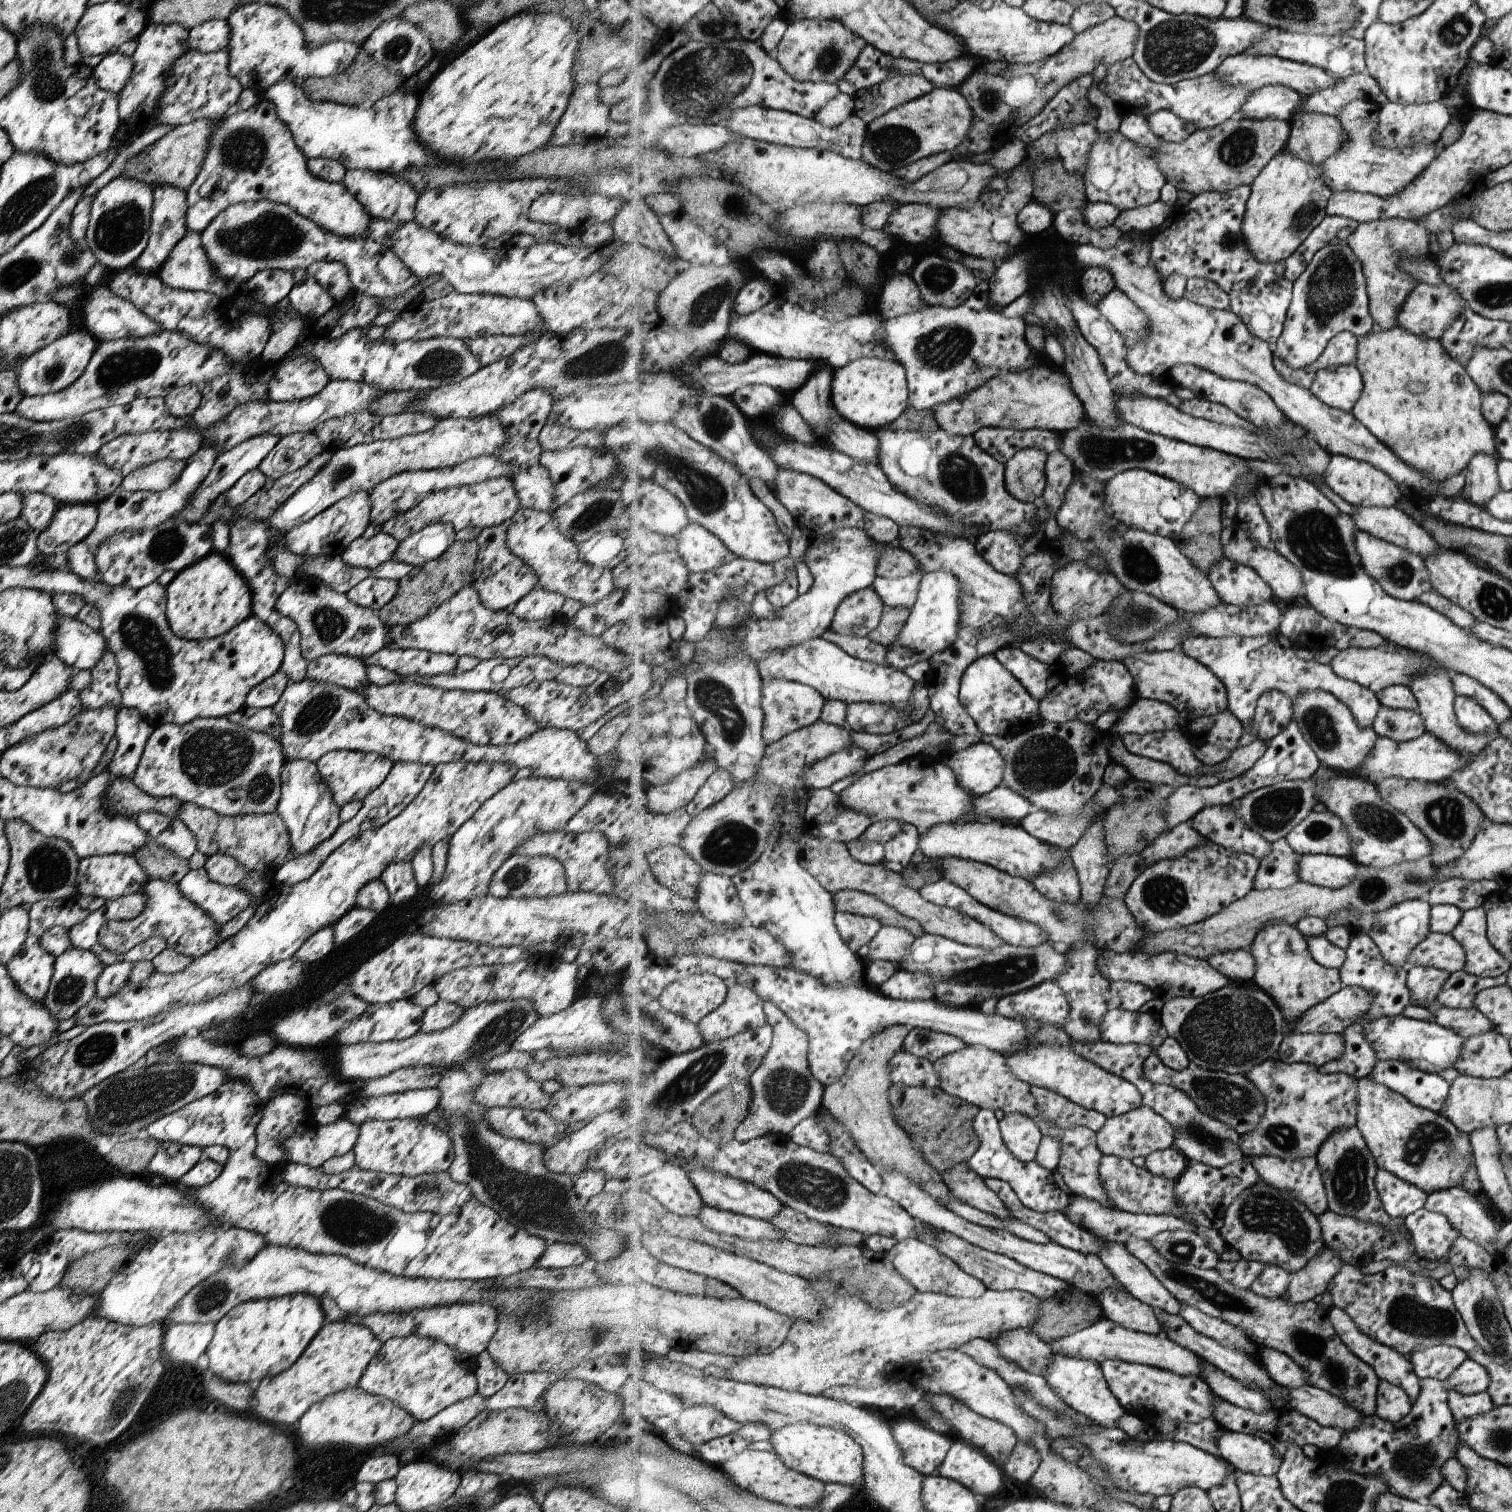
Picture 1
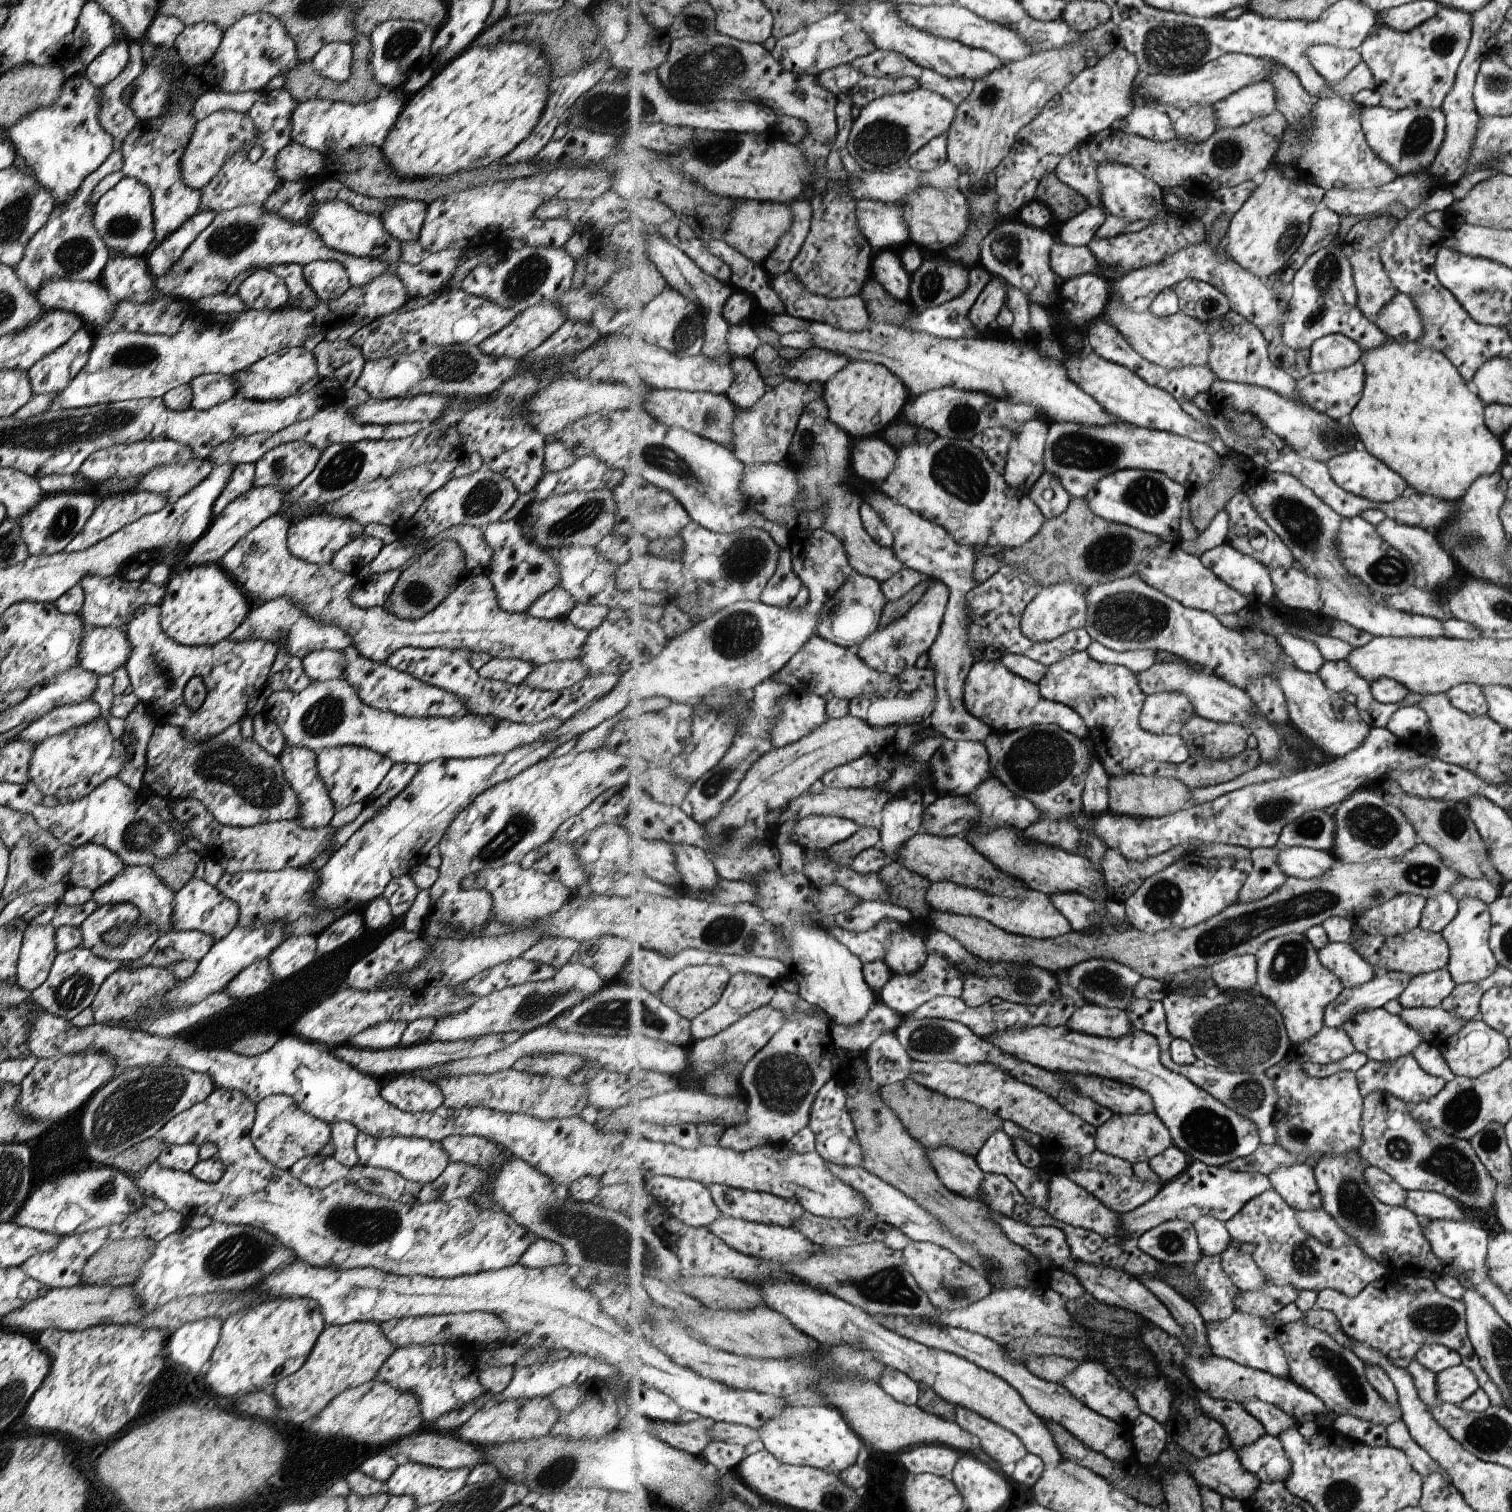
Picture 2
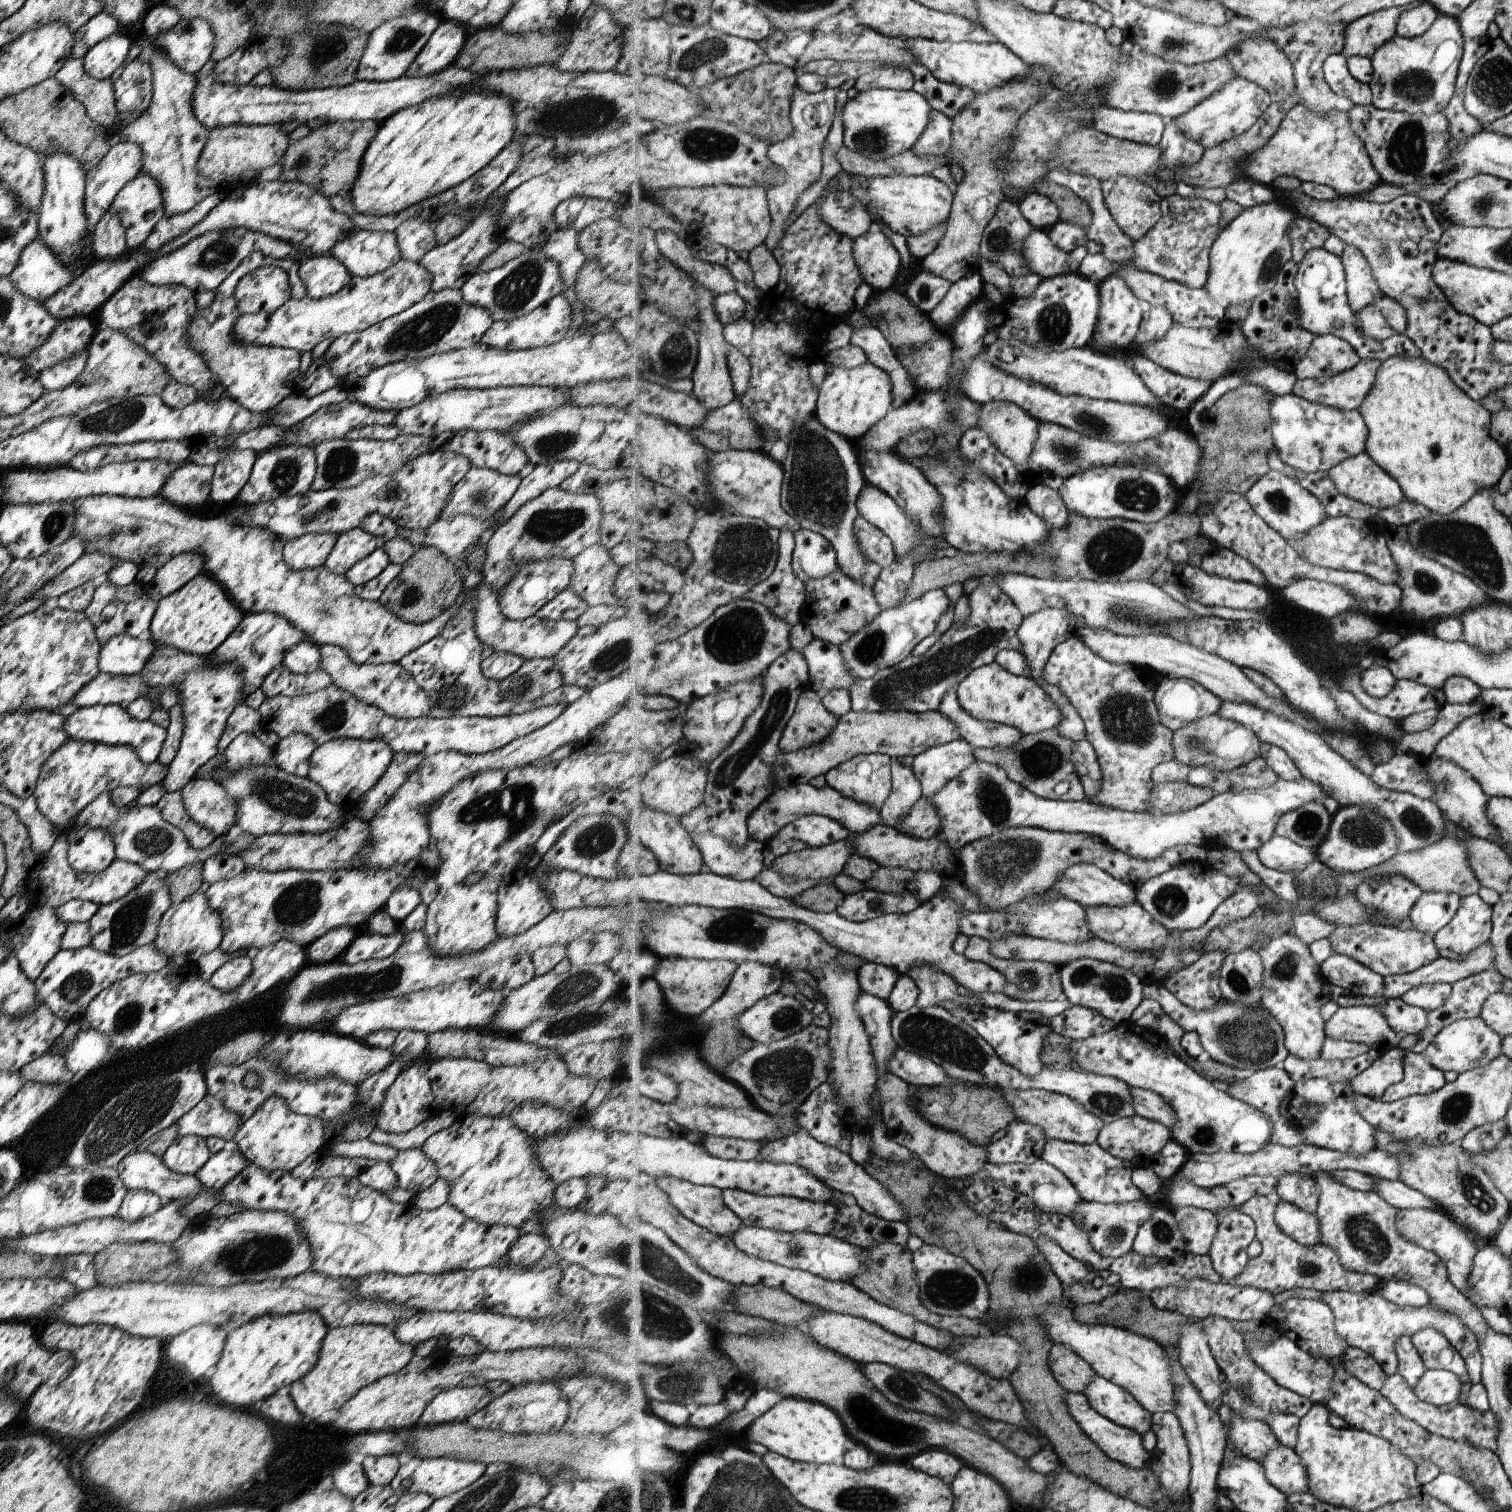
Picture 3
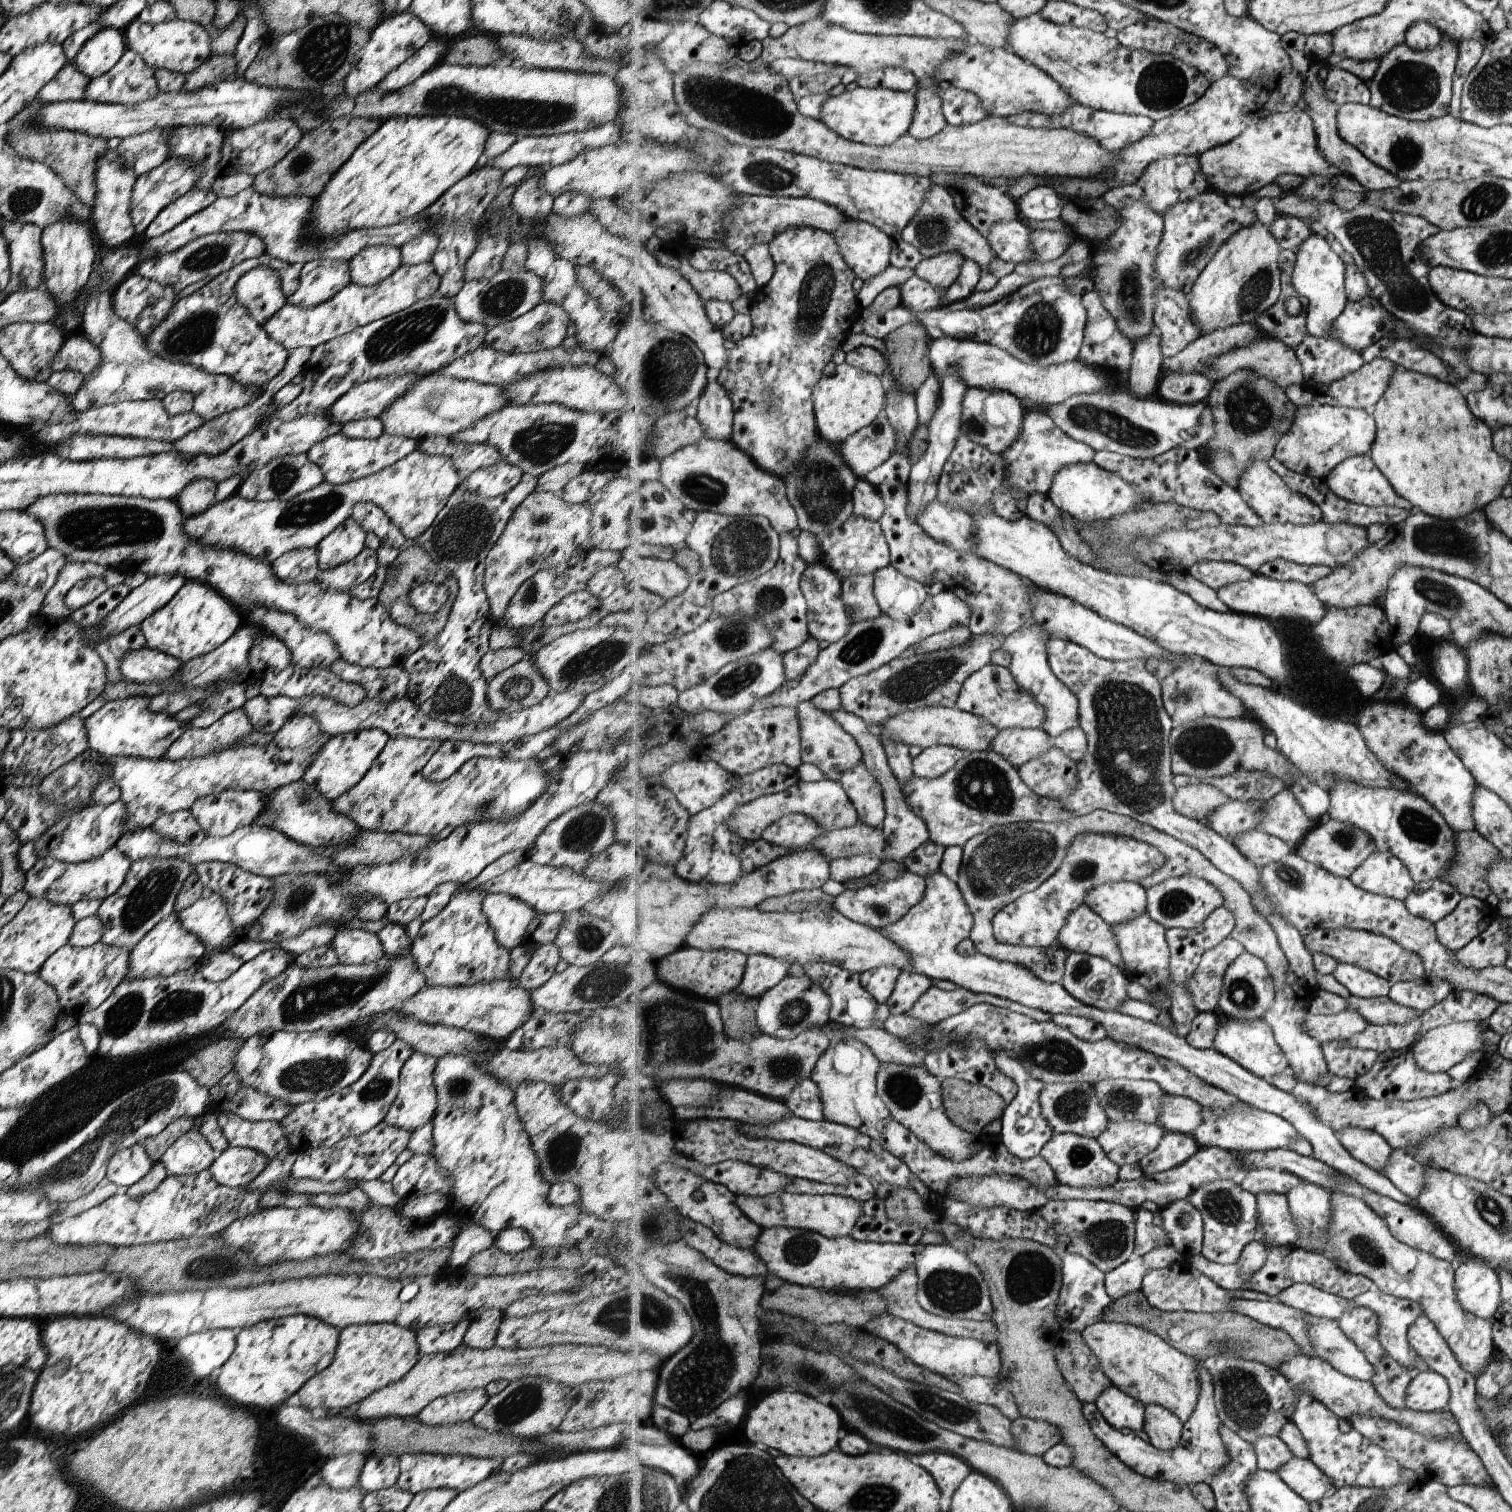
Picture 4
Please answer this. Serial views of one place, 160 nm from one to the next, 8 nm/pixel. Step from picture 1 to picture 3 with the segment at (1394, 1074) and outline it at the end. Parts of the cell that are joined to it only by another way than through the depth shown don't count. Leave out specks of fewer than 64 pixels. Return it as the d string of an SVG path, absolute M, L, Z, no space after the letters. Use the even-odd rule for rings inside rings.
M1409 1051L1404 1058L1403 1072L1401 1081L1386 1088L1381 1097L1383 1102L1429 1094L1441 1090L1447 1084L1443 1071L1435 1068L1424 1053Z

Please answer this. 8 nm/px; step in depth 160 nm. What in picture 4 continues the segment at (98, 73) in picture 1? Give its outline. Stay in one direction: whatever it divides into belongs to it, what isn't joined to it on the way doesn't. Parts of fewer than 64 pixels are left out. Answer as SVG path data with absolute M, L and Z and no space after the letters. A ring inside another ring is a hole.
M112 28L99 29L83 43L71 62L88 79L105 74L125 52L124 33Z

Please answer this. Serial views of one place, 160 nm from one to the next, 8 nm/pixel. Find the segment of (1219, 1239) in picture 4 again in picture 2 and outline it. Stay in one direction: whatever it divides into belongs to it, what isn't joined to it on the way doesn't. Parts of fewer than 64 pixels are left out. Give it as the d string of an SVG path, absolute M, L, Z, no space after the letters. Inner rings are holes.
M1232 1242L1220 1254L1222 1267L1227 1276L1236 1284L1241 1291L1261 1290L1269 1284L1264 1270L1261 1270L1254 1261L1252 1254L1246 1254L1240 1244Z

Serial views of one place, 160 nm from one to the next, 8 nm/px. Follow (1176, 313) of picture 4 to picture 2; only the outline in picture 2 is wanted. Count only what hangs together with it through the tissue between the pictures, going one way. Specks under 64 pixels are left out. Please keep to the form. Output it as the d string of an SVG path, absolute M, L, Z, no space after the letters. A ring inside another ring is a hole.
M1081 143L1064 156L1055 173L1065 184L1089 200L1091 207L1101 207L1109 216L1103 204L1098 165L1086 149L1086 143ZM1183 279L1173 288L1180 298L1180 310L1203 322L1222 319L1233 310L1228 296L1211 283Z

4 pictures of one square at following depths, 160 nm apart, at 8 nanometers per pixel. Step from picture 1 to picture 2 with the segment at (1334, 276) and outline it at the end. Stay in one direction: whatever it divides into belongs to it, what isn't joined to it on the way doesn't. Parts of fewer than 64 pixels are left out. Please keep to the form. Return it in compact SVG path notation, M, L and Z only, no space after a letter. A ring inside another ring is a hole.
M1329 246L1314 252L1292 280L1294 292L1289 298L1288 314L1284 325L1284 341L1295 350L1306 349L1317 343L1325 335L1341 333L1359 343L1363 352L1379 348L1389 342L1389 337L1378 324L1366 316L1358 307L1358 288L1354 279L1354 268L1342 246Z

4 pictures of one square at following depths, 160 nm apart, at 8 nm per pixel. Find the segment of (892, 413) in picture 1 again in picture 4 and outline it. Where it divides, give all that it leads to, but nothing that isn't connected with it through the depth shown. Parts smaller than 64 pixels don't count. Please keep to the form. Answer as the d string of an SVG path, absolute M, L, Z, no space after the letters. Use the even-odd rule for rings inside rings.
M847 362L841 363L836 366L834 373L825 375L814 388L814 409L819 436L825 441L840 445L862 428L874 423L875 419L883 414L886 404L886 387L881 376L864 371Z

